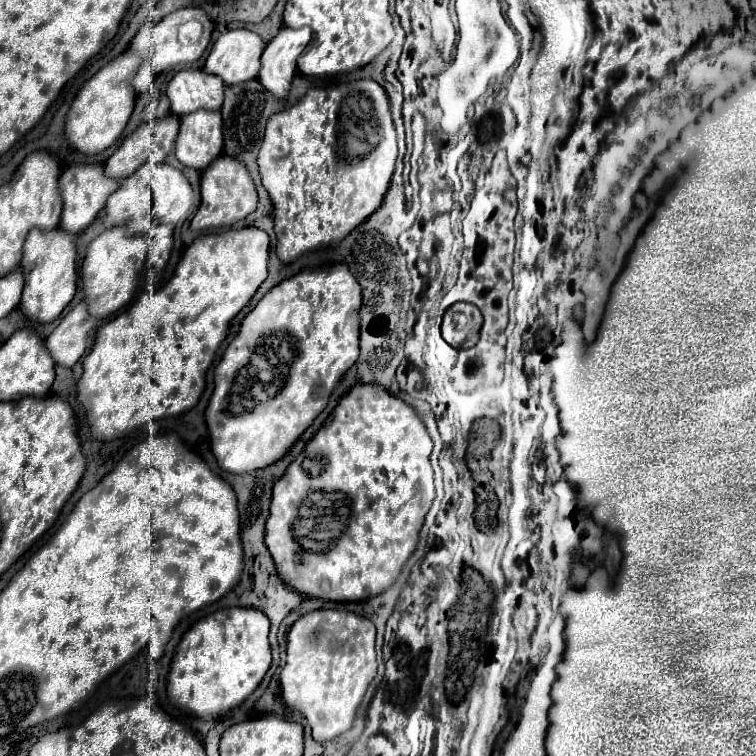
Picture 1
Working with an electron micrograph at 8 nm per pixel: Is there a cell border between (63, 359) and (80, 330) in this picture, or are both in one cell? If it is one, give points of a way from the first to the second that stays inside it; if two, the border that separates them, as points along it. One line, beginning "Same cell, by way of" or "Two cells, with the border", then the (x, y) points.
Same cell, by way of (79, 342)

